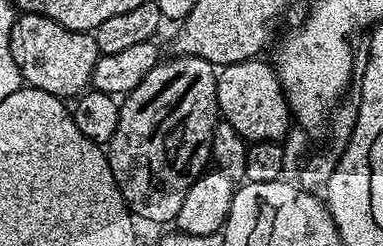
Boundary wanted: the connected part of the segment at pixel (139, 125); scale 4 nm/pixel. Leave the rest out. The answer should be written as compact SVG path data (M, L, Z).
M175 55L174 60L163 59L121 101L116 122L116 134L112 134L108 145L110 169L116 178L116 186L139 221L151 220L154 224L169 225L180 214L180 202L196 178L207 171L211 163L212 134L220 123L216 82L218 72L215 65L204 58Z

